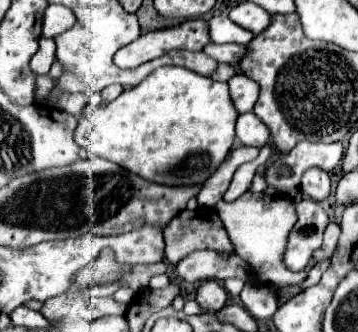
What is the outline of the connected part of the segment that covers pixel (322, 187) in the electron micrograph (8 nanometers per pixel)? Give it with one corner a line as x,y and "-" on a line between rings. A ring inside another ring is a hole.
309,168
301,178
301,192
317,202
329,196
329,186
331,186
329,174
325,174
325,170
321,168

